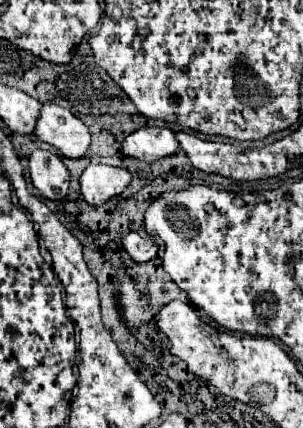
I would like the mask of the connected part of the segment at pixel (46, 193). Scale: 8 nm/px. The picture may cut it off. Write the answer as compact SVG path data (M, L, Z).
M35 149L29 155L29 175L33 187L43 197L61 199L67 195L69 171L61 163L59 155L45 149Z

